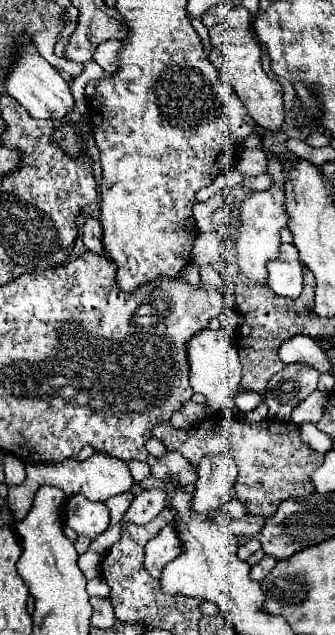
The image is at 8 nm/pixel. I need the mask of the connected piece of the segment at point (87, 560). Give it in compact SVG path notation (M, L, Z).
M87 550L85 554L79 556L79 568L87 580L91 580L99 574L99 562L101 562L101 556L91 550Z

